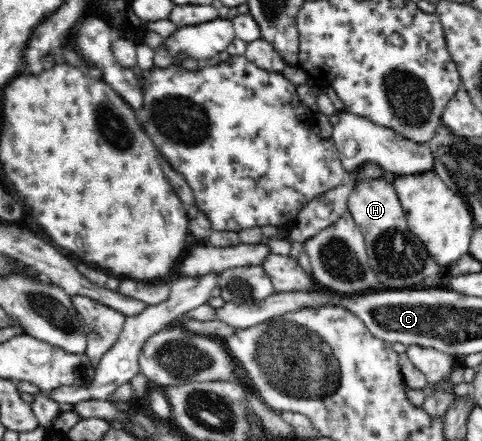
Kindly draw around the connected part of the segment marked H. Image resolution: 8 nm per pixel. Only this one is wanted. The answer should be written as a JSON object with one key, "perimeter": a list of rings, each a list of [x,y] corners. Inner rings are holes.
{"perimeter":[[[373,180],[361,184],[351,192],[348,208],[359,231],[363,233],[369,267],[378,279],[380,290],[424,290],[428,289],[425,280],[442,282],[445,279],[447,268],[439,266],[439,263],[427,252],[427,248],[423,248],[420,238],[410,231],[406,213],[391,183]]]}

